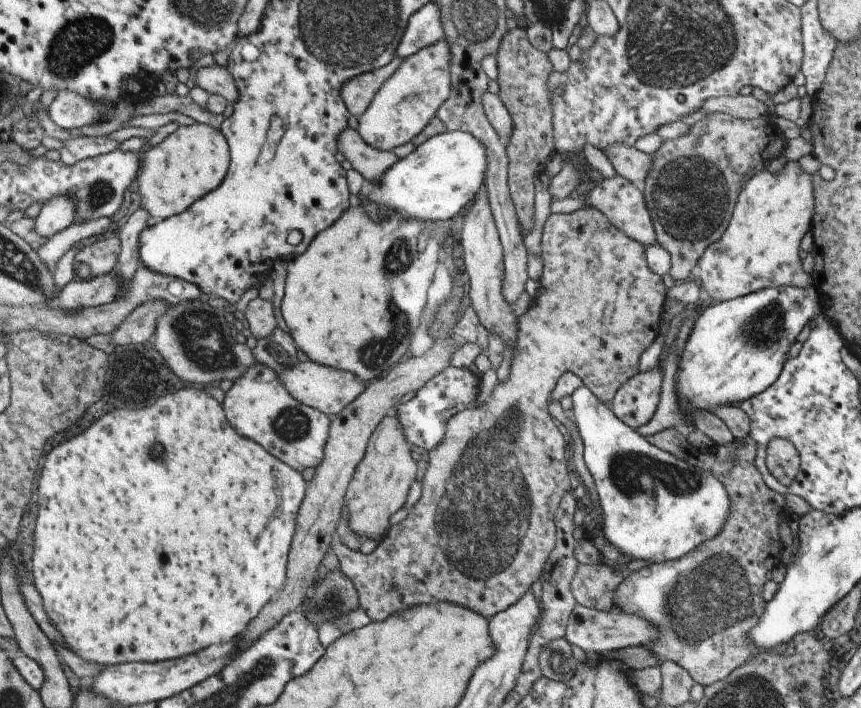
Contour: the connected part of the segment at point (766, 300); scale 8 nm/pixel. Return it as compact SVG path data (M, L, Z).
M764 288L751 294L713 303L701 311L692 324L691 331L683 346L675 376L675 398L679 412L687 416L693 425L691 412L712 412L715 408L736 406L769 388L781 372L781 367L789 358L789 348L795 336L811 318L820 312L816 292L809 288Z

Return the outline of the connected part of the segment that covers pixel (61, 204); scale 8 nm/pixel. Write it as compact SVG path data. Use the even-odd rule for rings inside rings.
M53 196L47 200L35 217L35 232L41 238L48 238L67 228L76 221L75 204L69 196Z

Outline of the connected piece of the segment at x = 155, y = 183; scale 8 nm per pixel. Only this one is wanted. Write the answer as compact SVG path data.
M205 123L178 126L157 146L147 146L139 163L133 189L139 193L140 206L151 218L164 218L187 210L195 200L219 186L227 170L229 150L219 129Z

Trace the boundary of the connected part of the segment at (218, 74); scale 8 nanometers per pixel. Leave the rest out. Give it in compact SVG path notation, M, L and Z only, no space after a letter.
M214 64L195 72L195 86L210 94L222 96L227 102L237 100L237 88L223 67Z

